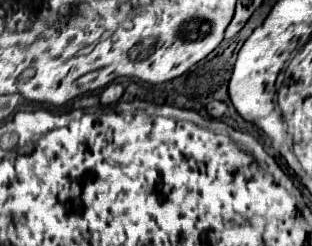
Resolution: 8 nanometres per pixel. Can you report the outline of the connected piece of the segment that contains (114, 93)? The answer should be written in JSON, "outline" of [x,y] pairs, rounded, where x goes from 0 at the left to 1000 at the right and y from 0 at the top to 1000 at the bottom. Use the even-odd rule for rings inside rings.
{"outline":[[[353,346],[353,354],[340,354],[327,378],[321,378],[321,419],[327,427],[359,427],[359,419],[372,419],[385,394],[391,394],[391,378],[397,378],[397,354],[391,346]]]}

